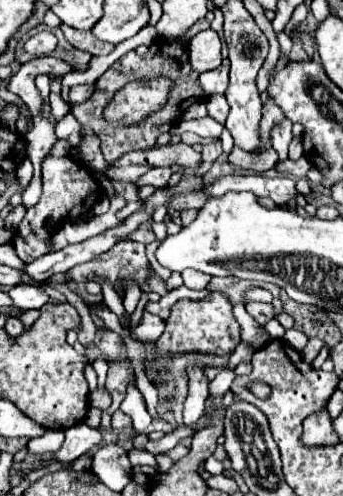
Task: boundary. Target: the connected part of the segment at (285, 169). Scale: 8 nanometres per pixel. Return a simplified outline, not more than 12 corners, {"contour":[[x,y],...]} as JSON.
{"contour":[[301,157],[277,161],[275,171],[287,177],[305,177],[311,167]]}

